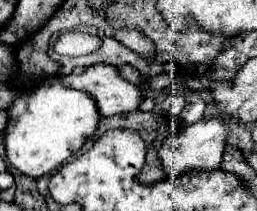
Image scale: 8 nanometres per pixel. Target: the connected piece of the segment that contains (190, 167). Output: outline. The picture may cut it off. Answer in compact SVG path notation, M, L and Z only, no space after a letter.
M204 119L204 121L198 121L194 125L182 127L178 133L168 137L164 141L164 145L160 147L160 151L158 151L164 173L168 177L176 179L176 177L180 177L182 173L188 173L188 171L218 169L220 167L220 157L222 157L224 147L226 147L226 137L228 137L226 125L220 123L218 119Z

